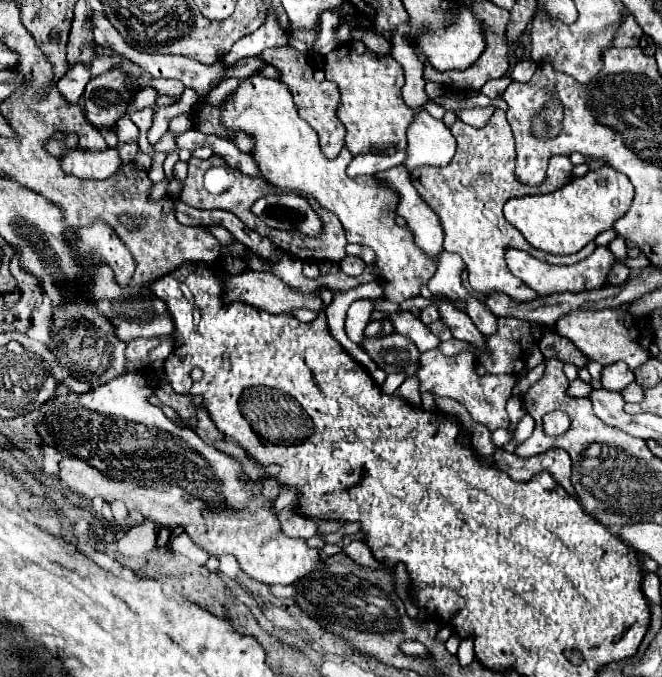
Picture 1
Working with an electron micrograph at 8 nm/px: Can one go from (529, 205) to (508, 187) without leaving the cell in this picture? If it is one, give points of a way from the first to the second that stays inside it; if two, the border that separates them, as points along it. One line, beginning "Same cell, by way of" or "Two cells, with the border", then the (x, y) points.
Two cells, with the border (553, 191), (553, 193), (544, 195), (525, 195), (524, 197), (512, 198), (505, 203), (503, 215), (517, 230)

